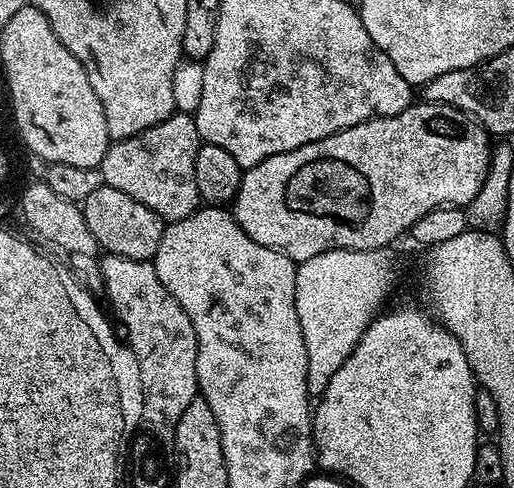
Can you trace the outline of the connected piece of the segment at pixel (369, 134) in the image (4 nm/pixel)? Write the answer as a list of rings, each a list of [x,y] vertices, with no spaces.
[[[413,102],[402,114],[393,116],[375,115],[371,120],[362,122],[358,126],[350,126],[341,132],[330,134],[326,138],[318,138],[318,142],[310,142],[306,146],[298,146],[294,150],[286,150],[282,154],[265,156],[257,159],[252,169],[245,171],[240,177],[238,194],[230,205],[231,215],[235,216],[238,226],[254,238],[262,246],[270,250],[278,250],[294,261],[309,260],[314,254],[322,254],[326,250],[384,250],[391,240],[396,240],[400,235],[411,233],[414,222],[435,208],[445,206],[467,206],[472,199],[482,190],[488,177],[488,167],[492,161],[493,145],[490,141],[489,129],[482,127],[479,122],[472,119],[471,115],[461,112],[459,108],[449,104],[429,104],[427,102]]]

